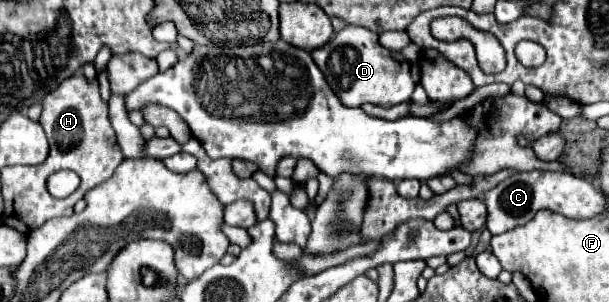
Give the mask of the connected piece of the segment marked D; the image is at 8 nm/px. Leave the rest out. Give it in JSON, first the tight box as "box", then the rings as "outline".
{"box":[311,25,415,107],"outline":[[[347,25],[323,47],[319,47],[319,51],[311,53],[329,87],[335,91],[339,101],[345,103],[345,107],[361,107],[363,101],[371,101],[381,107],[393,107],[409,101],[415,91],[415,81],[409,73],[409,61],[399,51],[381,47],[377,37],[379,35],[373,31]]]}

